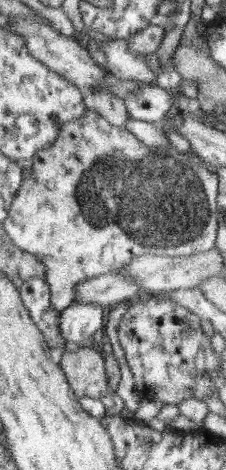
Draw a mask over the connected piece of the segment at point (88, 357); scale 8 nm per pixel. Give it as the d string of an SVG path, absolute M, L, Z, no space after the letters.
M97 345L68 349L57 355L57 361L80 399L99 399L106 392L104 358Z

